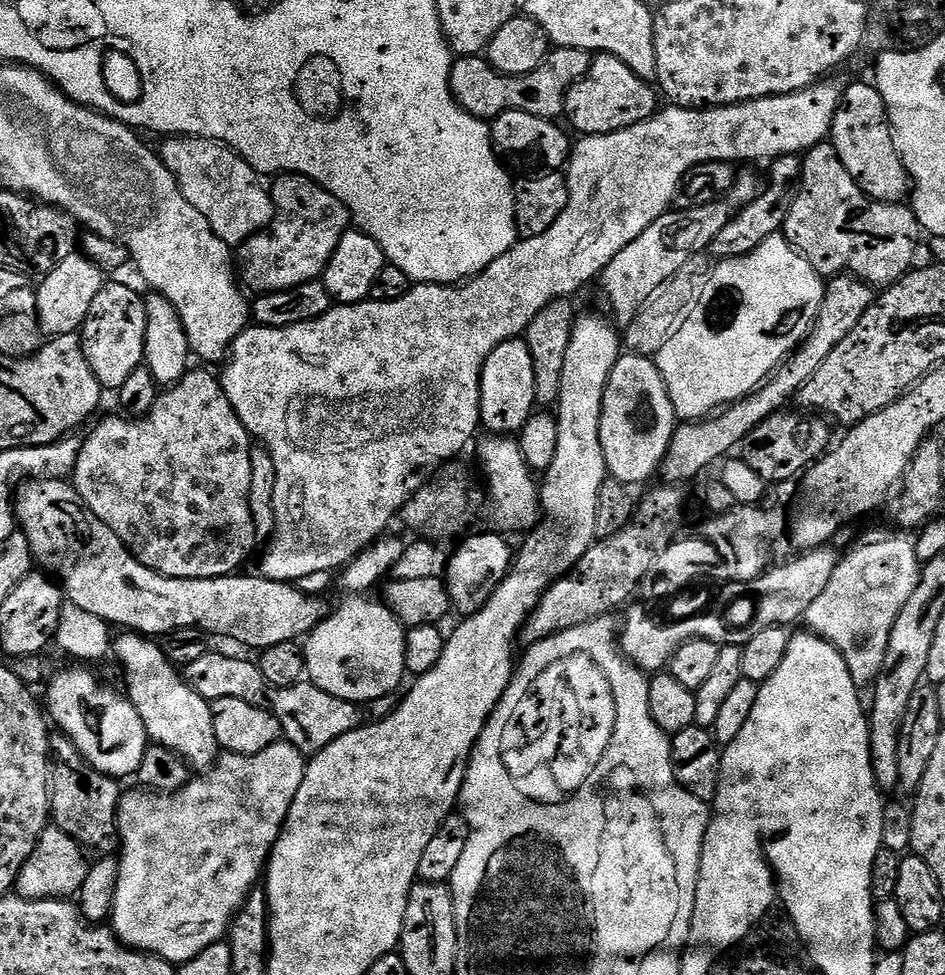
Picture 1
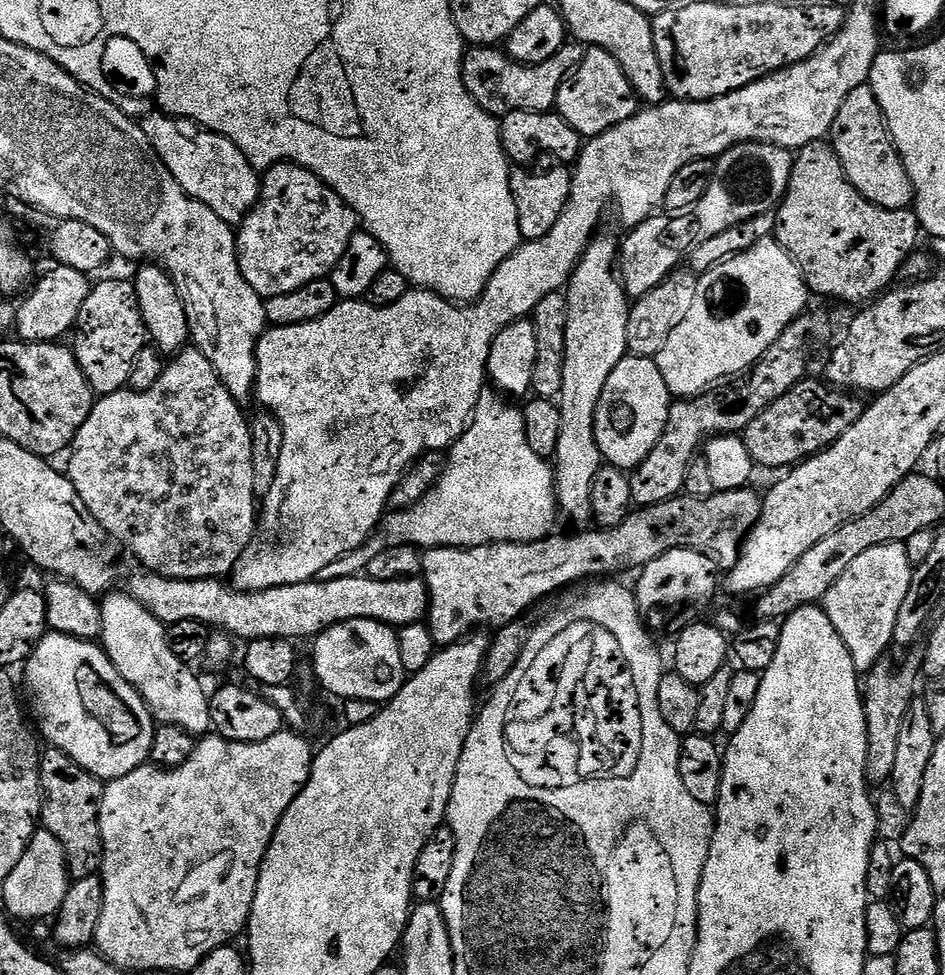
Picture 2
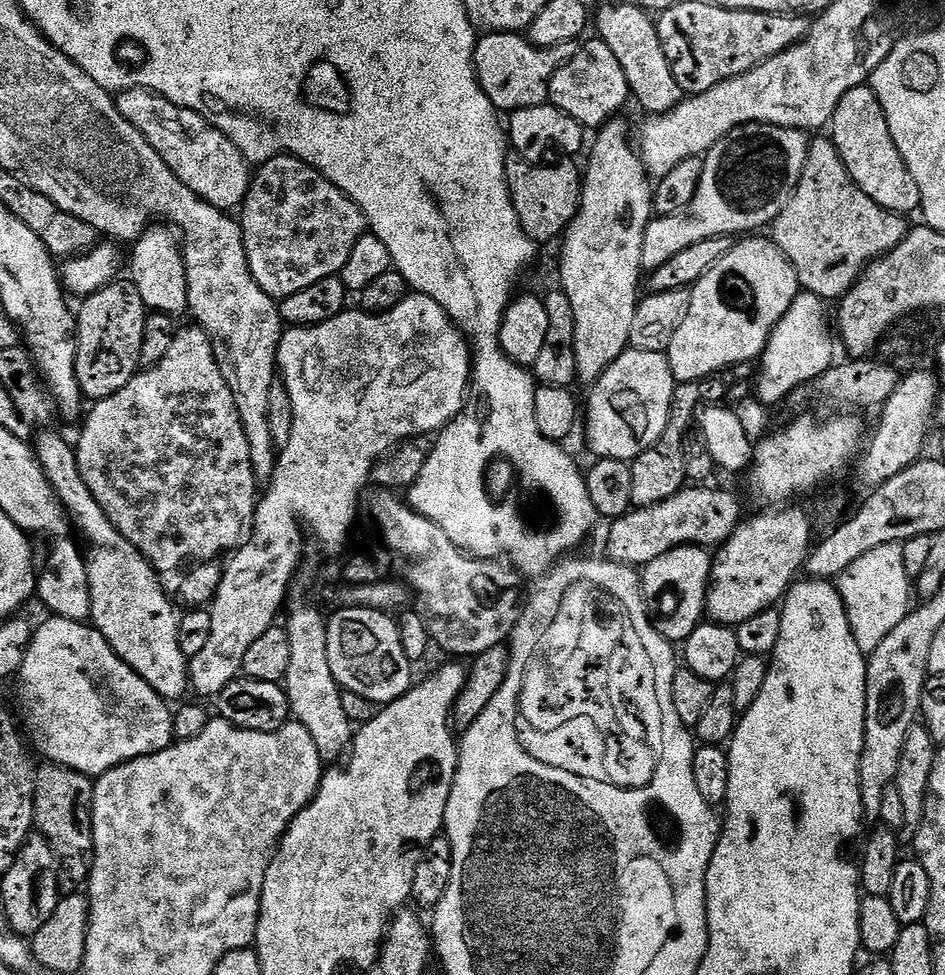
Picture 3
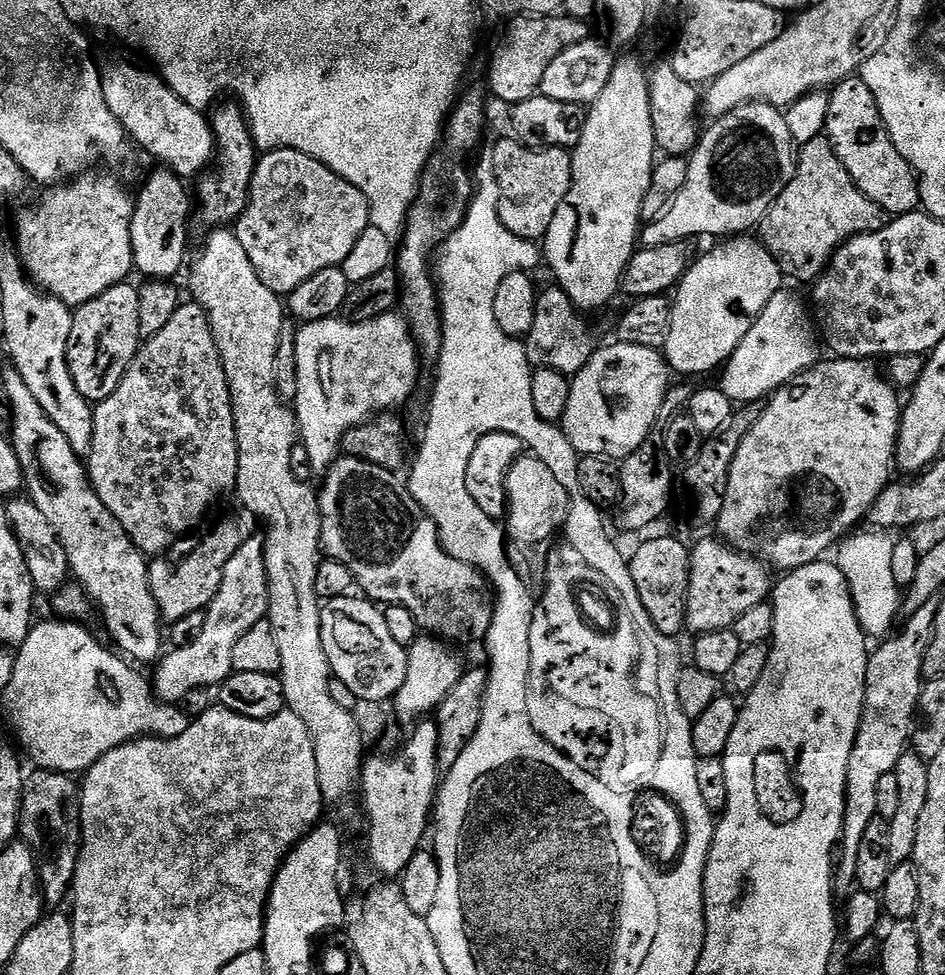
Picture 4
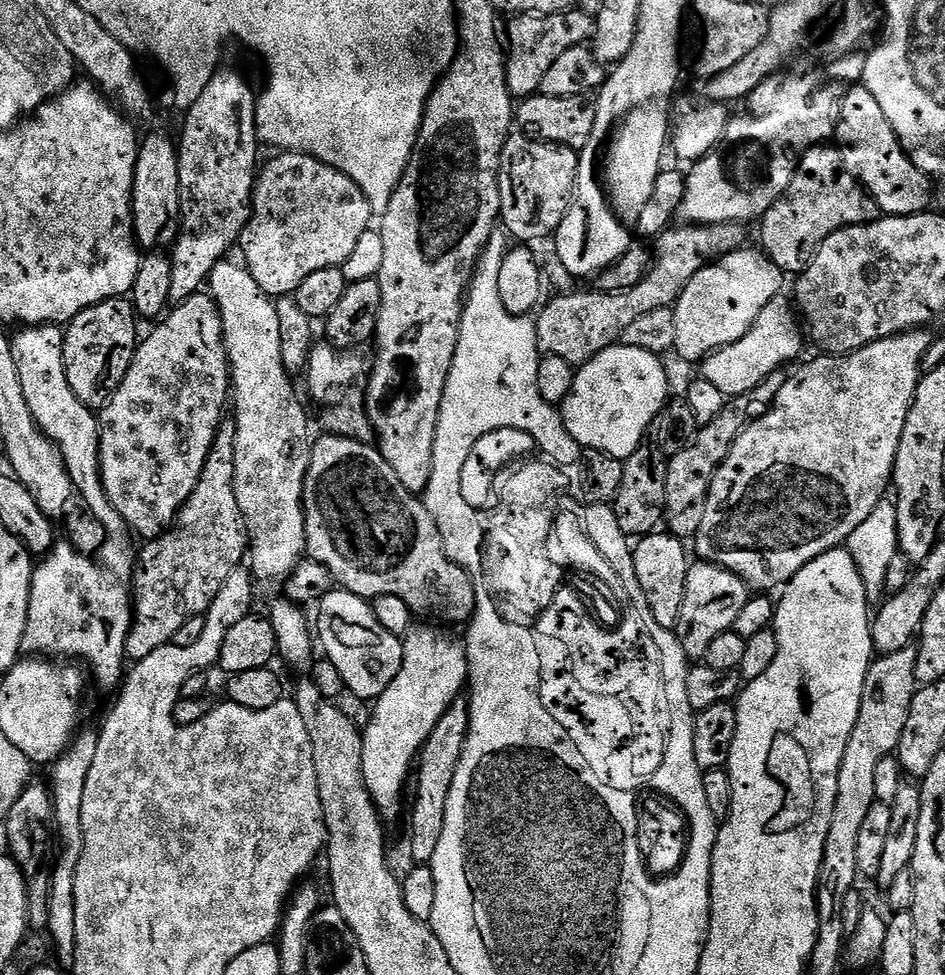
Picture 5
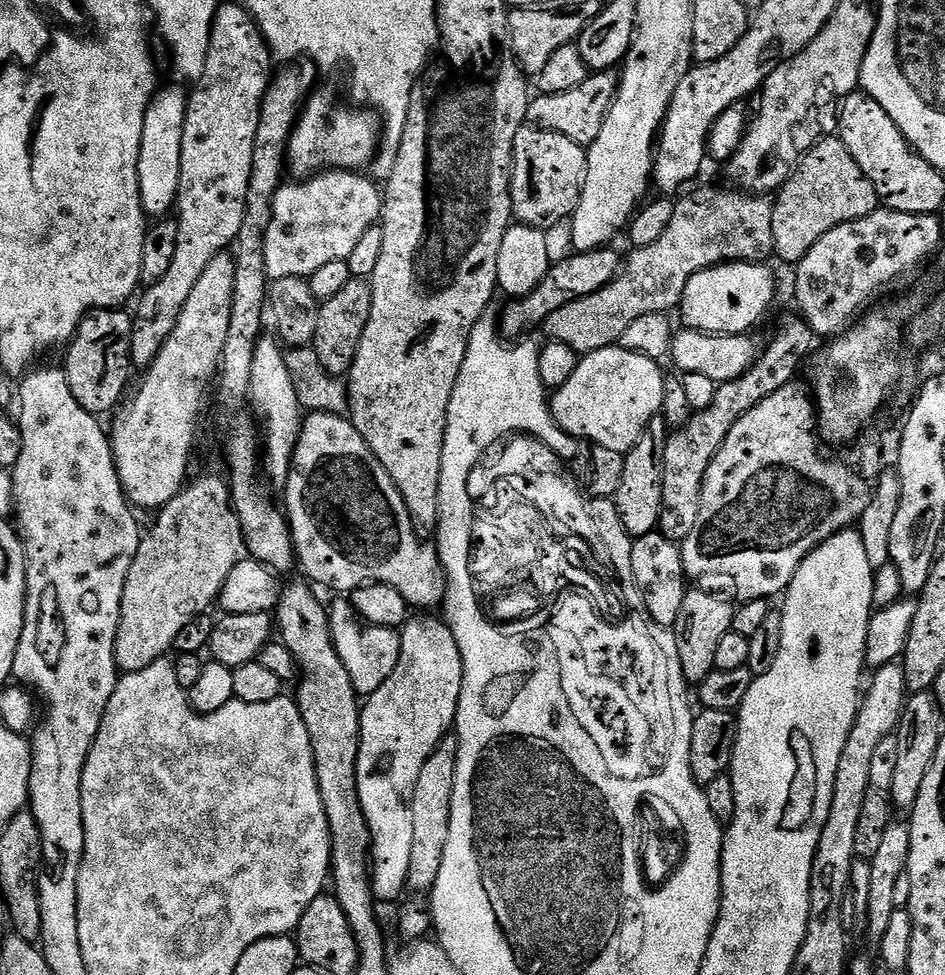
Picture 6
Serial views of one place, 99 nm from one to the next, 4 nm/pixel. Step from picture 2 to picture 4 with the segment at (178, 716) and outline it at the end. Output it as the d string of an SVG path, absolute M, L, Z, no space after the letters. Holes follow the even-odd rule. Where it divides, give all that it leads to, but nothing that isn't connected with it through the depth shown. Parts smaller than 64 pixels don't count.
M11 366L5 368L2 387L8 395L10 425L12 424L10 439L14 454L18 454L18 462L22 466L23 491L26 493L27 499L32 500L34 506L38 506L38 510L42 510L42 515L50 521L50 526L54 526L54 530L58 530L58 538L62 542L62 547L66 549L71 575L74 577L75 583L79 584L87 593L95 611L97 613L100 611L100 616L104 619L109 634L112 635L113 641L111 640L111 643L129 661L141 660L144 664L150 663L149 665L159 661L162 656L160 647L166 644L166 640L165 637L164 640L160 637L162 617L154 602L154 594L150 590L149 561L144 553L136 549L134 542L126 534L126 530L122 530L118 518L114 518L114 514L110 514L110 510L106 510L106 506L98 498L96 491L92 489L92 480L88 476L85 461L74 450L74 446L70 446L70 442L66 442L66 434L62 434L62 430L58 430L58 426L54 426L54 422L50 422L50 418L46 418L46 410L42 410L42 406L38 406L34 394L30 394L26 382L22 382L22 378L16 373L15 368Z

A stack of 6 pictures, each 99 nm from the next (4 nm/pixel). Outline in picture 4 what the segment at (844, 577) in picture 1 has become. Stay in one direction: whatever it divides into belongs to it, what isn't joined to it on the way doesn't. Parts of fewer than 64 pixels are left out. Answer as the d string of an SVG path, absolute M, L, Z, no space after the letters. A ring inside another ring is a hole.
M884 530L867 531L857 531L839 545L838 563L848 582L856 617L865 637L880 636L879 638L884 638L893 631L894 625L897 623L896 615L901 615L902 612L902 590L898 586L898 582L894 580L893 563L896 540L888 537L891 535Z

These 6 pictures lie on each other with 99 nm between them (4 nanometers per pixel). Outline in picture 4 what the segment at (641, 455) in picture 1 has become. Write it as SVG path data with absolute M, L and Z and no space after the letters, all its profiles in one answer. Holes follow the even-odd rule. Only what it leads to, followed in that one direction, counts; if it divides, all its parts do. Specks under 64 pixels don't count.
M621 340L615 343L608 348L597 347L588 365L577 376L571 377L570 402L562 427L572 449L580 456L623 458L645 447L647 440L644 439L649 436L666 398L670 369L664 354L654 348L634 346Z

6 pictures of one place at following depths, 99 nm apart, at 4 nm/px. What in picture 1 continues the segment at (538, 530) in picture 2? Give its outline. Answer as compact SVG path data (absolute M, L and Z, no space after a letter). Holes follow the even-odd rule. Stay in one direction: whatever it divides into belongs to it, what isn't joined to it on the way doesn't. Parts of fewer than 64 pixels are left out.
M492 434L480 444L480 464L488 479L488 500L492 503L492 520L497 529L524 528L531 530L538 523L540 494L534 473L522 458L522 450L515 439L504 434Z

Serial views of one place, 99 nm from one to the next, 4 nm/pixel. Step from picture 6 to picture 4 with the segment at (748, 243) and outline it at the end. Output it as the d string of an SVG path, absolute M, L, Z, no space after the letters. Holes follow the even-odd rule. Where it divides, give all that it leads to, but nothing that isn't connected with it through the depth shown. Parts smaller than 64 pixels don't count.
M551 286L539 293L536 302L536 318L530 333L530 356L539 367L558 370L569 378L577 376L595 354L598 341L592 337L585 317L563 288Z

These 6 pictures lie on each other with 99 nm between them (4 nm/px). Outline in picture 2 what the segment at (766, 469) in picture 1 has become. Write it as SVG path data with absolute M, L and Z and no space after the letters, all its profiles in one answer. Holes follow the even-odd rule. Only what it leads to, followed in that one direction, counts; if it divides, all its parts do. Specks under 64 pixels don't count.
M805 378L798 386L792 387L770 407L758 414L742 433L744 445L750 452L753 463L764 468L790 468L801 460L816 455L837 441L861 417L865 403L857 395L840 388L833 388L825 381Z

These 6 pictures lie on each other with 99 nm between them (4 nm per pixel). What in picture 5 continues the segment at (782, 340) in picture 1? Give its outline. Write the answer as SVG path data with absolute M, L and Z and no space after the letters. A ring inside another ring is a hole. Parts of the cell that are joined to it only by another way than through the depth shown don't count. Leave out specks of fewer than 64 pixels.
M745 246L738 252L730 253L729 256L722 256L716 263L709 264L707 268L694 274L694 278L690 278L690 286L682 290L682 294L676 299L674 305L675 355L680 355L684 360L700 362L712 352L726 347L727 344L738 342L754 326L755 320L767 303L775 296L781 295L783 288L780 287L786 280L785 273L781 272L779 266L764 255L763 251L753 248Z

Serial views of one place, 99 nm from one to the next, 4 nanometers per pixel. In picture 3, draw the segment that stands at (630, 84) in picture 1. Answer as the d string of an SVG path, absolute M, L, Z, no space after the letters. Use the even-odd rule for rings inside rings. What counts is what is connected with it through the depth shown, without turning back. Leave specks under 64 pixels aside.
M602 39L587 40L577 47L576 53L563 66L554 70L548 83L548 103L570 114L570 118L585 130L599 130L621 115L620 111L630 104L630 93L626 73L618 58L614 58L614 50L610 50Z

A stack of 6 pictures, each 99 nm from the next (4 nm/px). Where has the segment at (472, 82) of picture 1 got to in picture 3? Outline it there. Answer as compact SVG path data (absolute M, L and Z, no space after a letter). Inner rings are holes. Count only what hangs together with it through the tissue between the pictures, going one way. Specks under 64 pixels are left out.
M488 32L481 35L476 41L476 53L472 59L473 66L476 67L476 77L490 102L504 114L511 114L539 104L548 103L548 83L554 74L569 58L576 53L575 43L554 46L553 48L535 48L531 42L523 35L514 32Z

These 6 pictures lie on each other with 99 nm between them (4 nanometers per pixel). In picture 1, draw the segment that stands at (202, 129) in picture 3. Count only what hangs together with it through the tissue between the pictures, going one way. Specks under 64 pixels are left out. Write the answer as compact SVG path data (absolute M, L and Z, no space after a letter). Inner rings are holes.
M169 136L163 141L163 143L164 145L159 145L158 148L158 155L161 162L163 162L164 165L166 165L166 167L170 170L170 174L174 174L174 178L178 182L178 186L186 198L186 202L190 202L190 206L194 206L194 210L198 210L198 214L202 214L202 218L206 218L206 222L210 222L210 226L214 232L218 234L218 236L222 238L224 242L230 246L242 245L250 237L256 235L256 233L265 231L268 225L272 223L274 209L272 206L271 191L269 191L265 185L264 188L262 185L260 185L261 177L258 175L258 173L256 173L255 170L253 170L251 166L249 166L248 163L246 163L244 159L238 155L238 153L232 151L227 144L219 140L205 140L203 136Z

